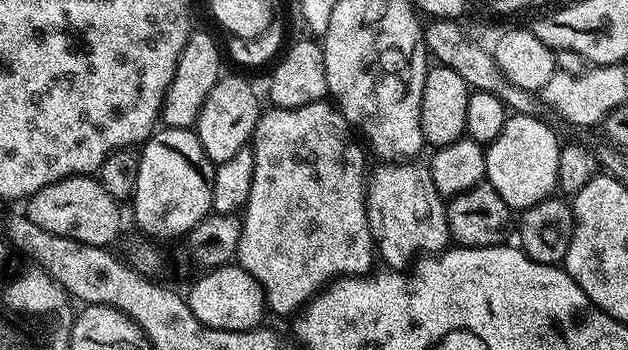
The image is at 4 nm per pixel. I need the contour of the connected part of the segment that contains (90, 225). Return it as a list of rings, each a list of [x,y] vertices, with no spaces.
[[[68,176],[51,186],[43,186],[23,204],[23,214],[47,230],[47,234],[59,234],[80,244],[90,244],[96,248],[112,245],[112,240],[121,232],[122,205],[107,190],[103,190],[100,179],[88,176]]]

